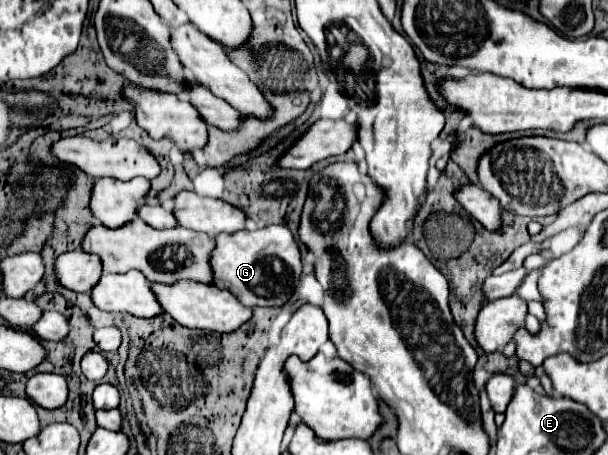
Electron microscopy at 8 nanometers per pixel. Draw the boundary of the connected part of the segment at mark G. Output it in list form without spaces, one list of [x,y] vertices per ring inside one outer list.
[[[267,225],[255,231],[235,231],[215,235],[215,247],[209,257],[213,283],[231,291],[247,307],[285,305],[301,277],[301,255],[297,241],[285,225]]]

